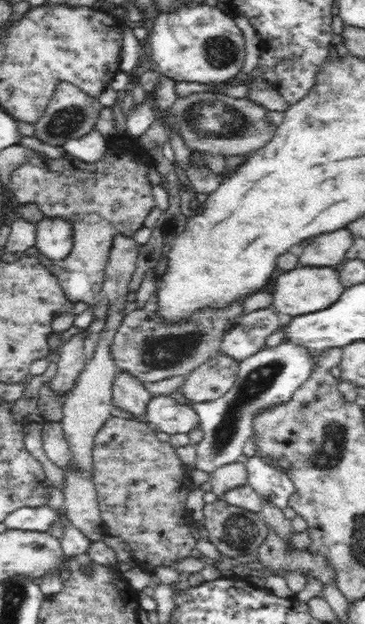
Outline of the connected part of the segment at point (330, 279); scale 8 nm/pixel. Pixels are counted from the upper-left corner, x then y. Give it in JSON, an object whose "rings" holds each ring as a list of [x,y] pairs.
{"rings":[[[301,265],[291,271],[277,272],[269,281],[267,289],[271,294],[272,308],[284,318],[295,318],[322,311],[336,303],[338,297],[344,292],[338,280],[337,268]]]}

